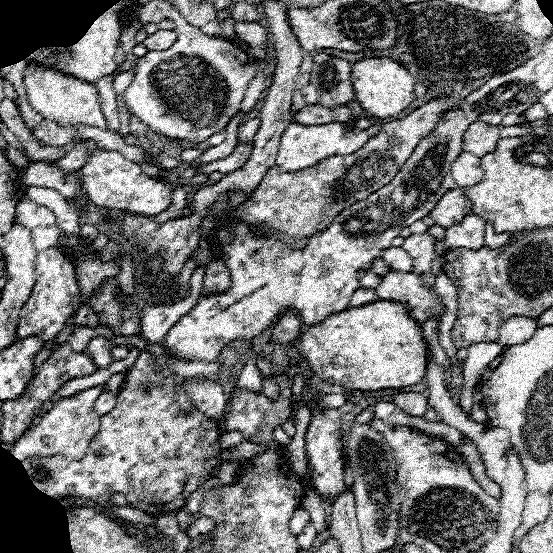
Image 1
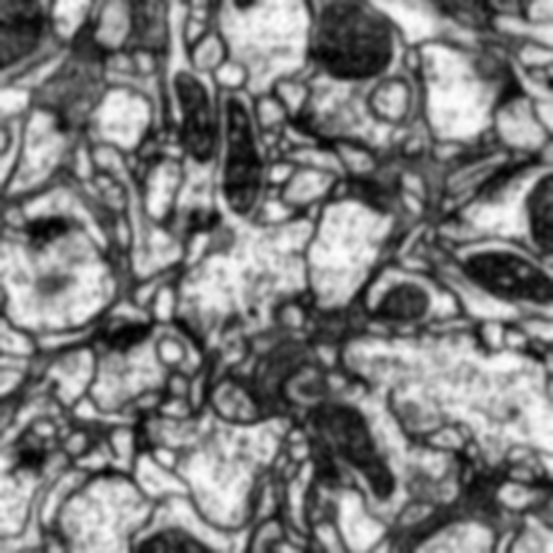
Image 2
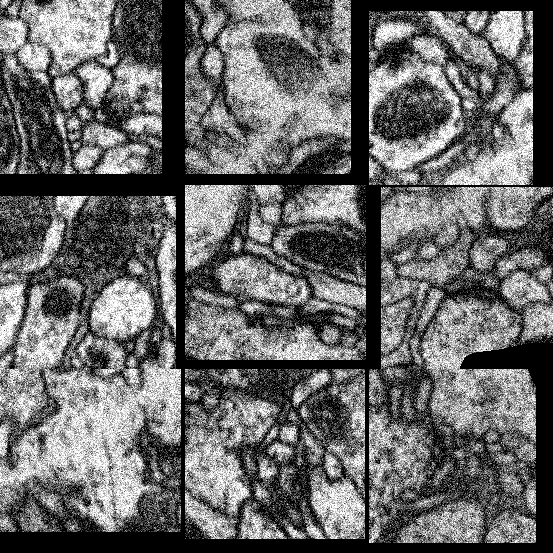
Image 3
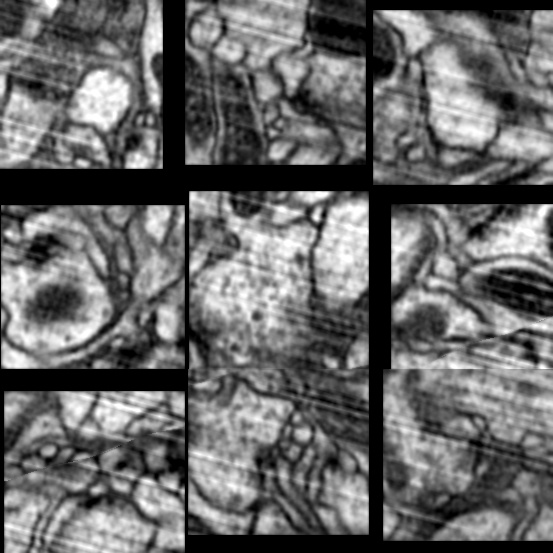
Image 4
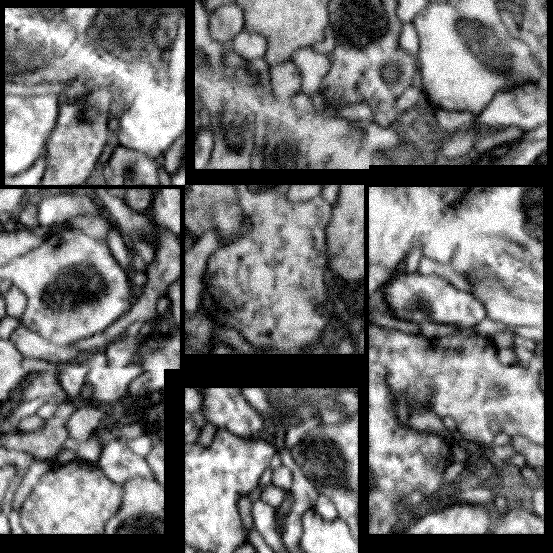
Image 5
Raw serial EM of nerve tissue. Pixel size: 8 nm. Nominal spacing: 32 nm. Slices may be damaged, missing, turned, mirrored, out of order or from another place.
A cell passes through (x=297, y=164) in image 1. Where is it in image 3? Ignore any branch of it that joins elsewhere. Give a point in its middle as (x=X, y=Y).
(x=507, y=30)

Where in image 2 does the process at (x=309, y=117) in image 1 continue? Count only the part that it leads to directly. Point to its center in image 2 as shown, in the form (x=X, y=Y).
(x=115, y=199)

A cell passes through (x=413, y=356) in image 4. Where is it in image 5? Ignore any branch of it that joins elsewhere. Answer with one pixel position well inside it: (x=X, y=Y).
(x=488, y=388)

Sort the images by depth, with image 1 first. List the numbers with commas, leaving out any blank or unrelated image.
1, 3, 5, 4, 2

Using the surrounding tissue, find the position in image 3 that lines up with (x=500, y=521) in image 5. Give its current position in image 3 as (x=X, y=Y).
(x=492, y=520)

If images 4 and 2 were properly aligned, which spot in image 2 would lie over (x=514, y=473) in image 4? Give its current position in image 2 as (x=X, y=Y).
(x=499, y=484)

